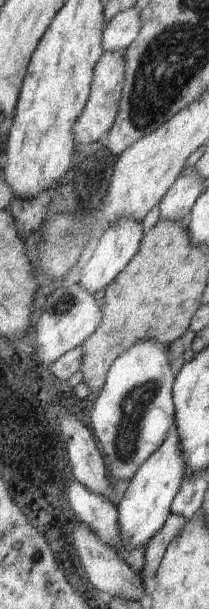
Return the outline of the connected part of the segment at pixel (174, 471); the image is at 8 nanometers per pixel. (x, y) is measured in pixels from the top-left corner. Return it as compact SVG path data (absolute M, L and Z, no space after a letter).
M173 426L157 450L135 471L122 498L115 506L120 537L128 549L143 549L144 544L162 527L170 513L169 505L185 474L186 464L181 454L178 434Z

